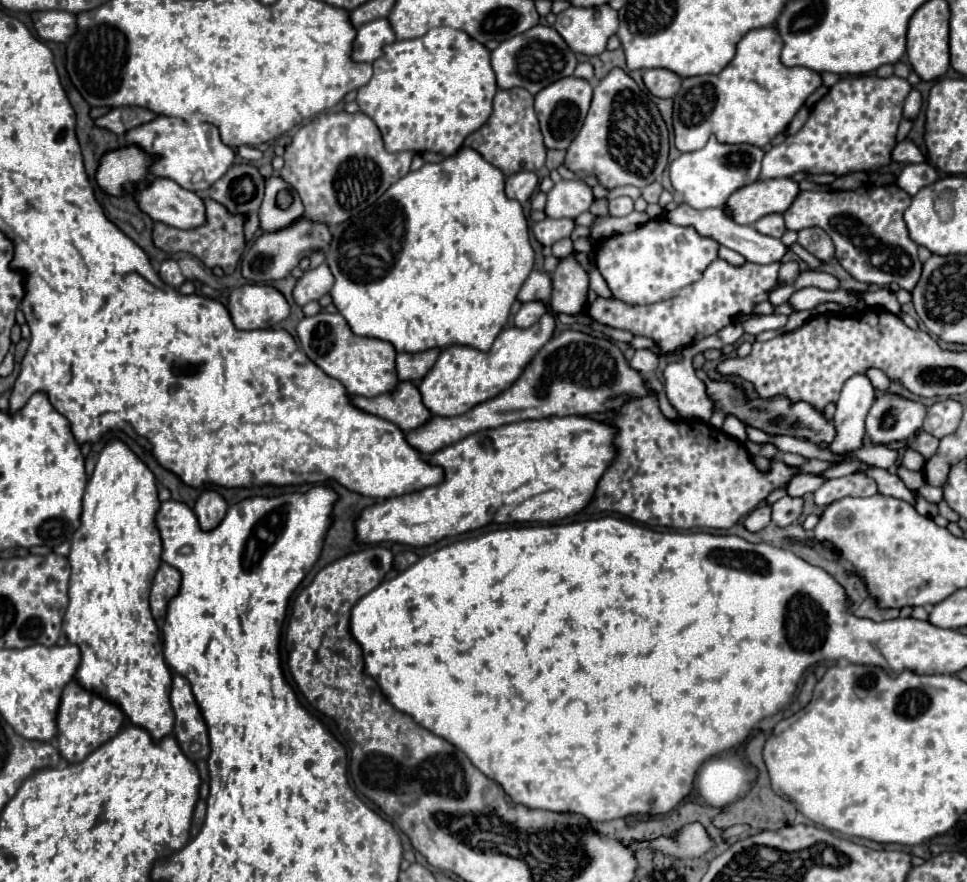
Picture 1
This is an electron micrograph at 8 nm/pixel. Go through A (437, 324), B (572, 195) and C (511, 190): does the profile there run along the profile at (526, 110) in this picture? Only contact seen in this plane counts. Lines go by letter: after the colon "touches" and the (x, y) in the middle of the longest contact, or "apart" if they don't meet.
A: touches (485, 159)
B: apart
C: touches (520, 170)

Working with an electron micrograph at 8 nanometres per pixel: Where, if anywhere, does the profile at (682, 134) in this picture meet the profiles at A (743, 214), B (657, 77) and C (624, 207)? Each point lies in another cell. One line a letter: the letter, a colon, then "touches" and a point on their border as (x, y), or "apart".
A: apart
B: touches (679, 88)
C: apart

